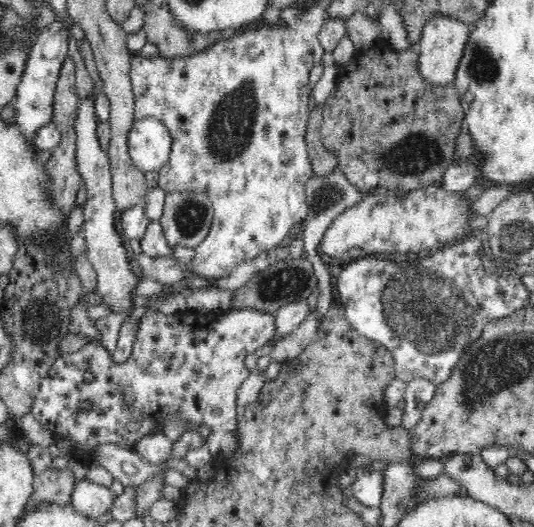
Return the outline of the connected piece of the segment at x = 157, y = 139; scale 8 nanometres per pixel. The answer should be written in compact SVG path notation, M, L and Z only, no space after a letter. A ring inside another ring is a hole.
M151 115L134 120L127 143L132 162L144 172L159 171L172 148L167 127Z

